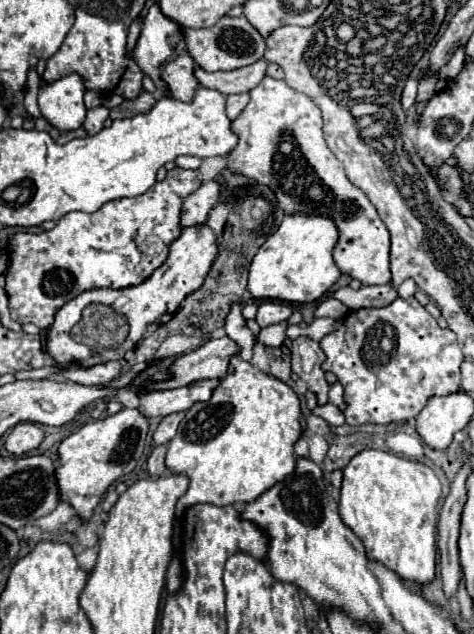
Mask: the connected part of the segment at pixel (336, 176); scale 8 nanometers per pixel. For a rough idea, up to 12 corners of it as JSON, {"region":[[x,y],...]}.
{"region":[[266,76],[230,130],[232,174],[330,216],[334,262],[390,284],[388,228],[326,146],[320,108]]}

